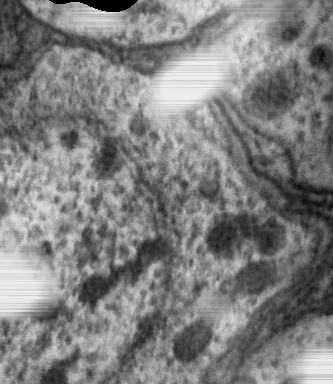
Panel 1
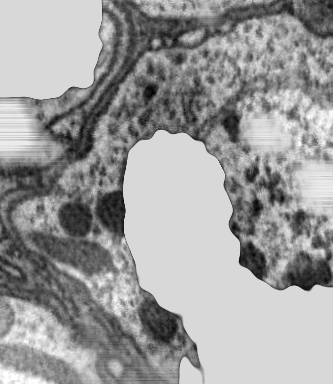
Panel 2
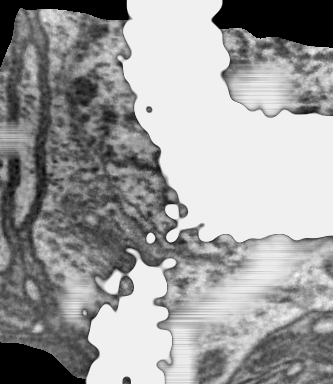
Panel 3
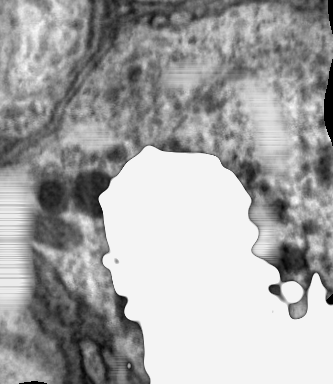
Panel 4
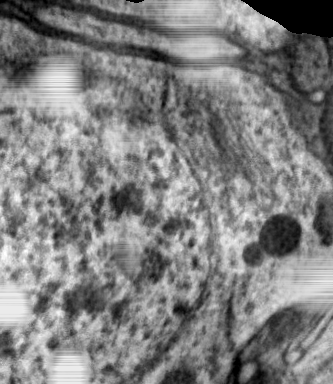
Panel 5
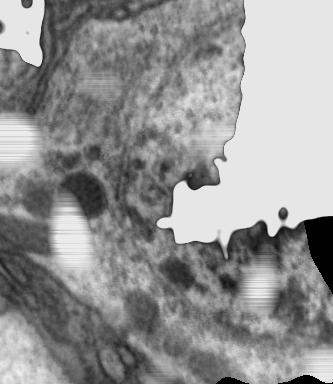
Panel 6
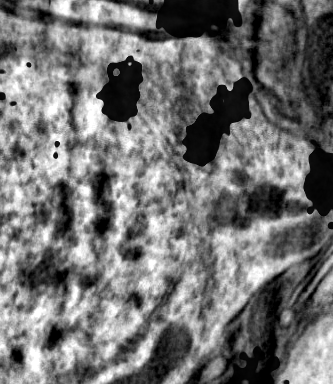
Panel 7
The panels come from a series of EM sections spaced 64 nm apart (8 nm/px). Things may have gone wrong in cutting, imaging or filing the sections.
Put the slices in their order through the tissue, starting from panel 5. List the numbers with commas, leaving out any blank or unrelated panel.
5, 3, 7, 6, 4, 2, 1

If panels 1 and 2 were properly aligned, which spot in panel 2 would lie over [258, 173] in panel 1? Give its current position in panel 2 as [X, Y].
[83, 153]

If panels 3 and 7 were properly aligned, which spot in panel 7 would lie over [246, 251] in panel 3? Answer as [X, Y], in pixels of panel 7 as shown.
[181, 249]

